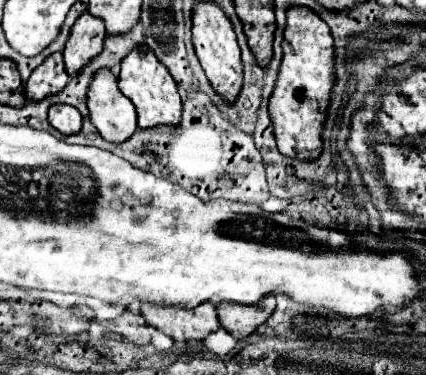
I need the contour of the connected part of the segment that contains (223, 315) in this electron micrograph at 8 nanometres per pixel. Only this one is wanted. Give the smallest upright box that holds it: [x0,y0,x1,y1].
[217,298,275,340]

